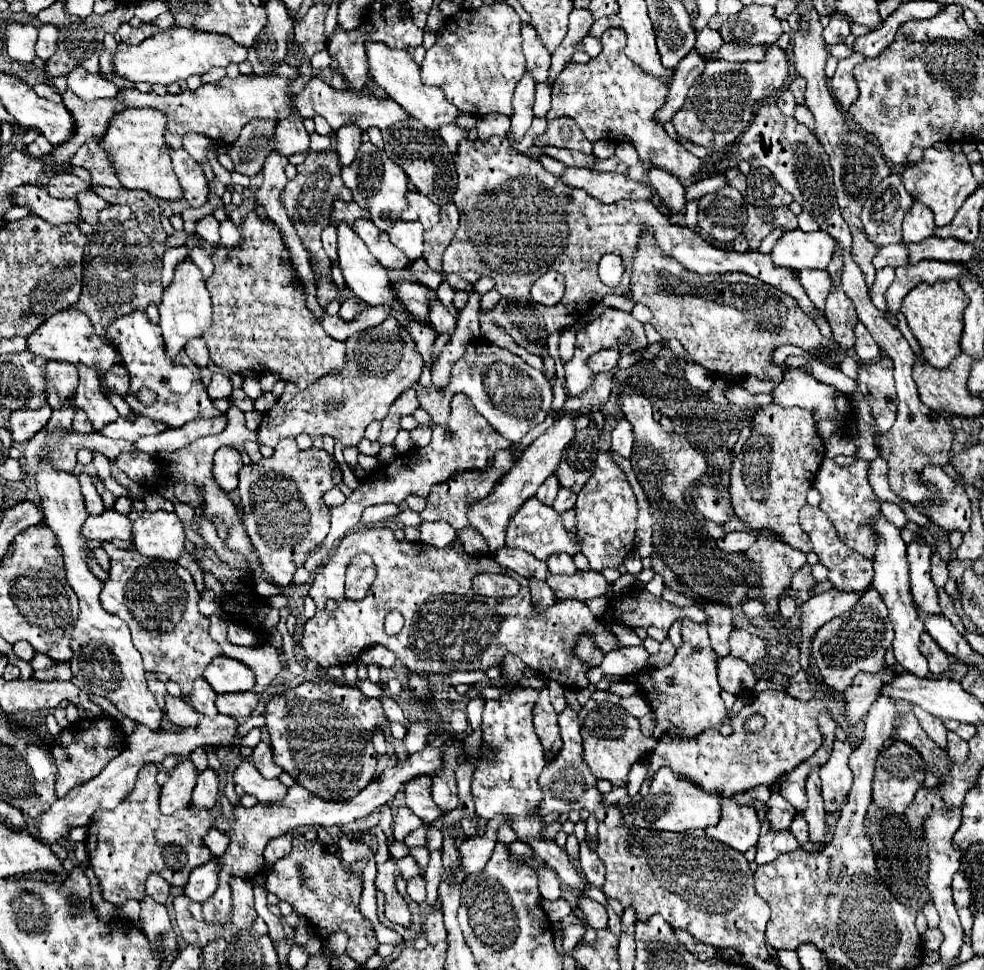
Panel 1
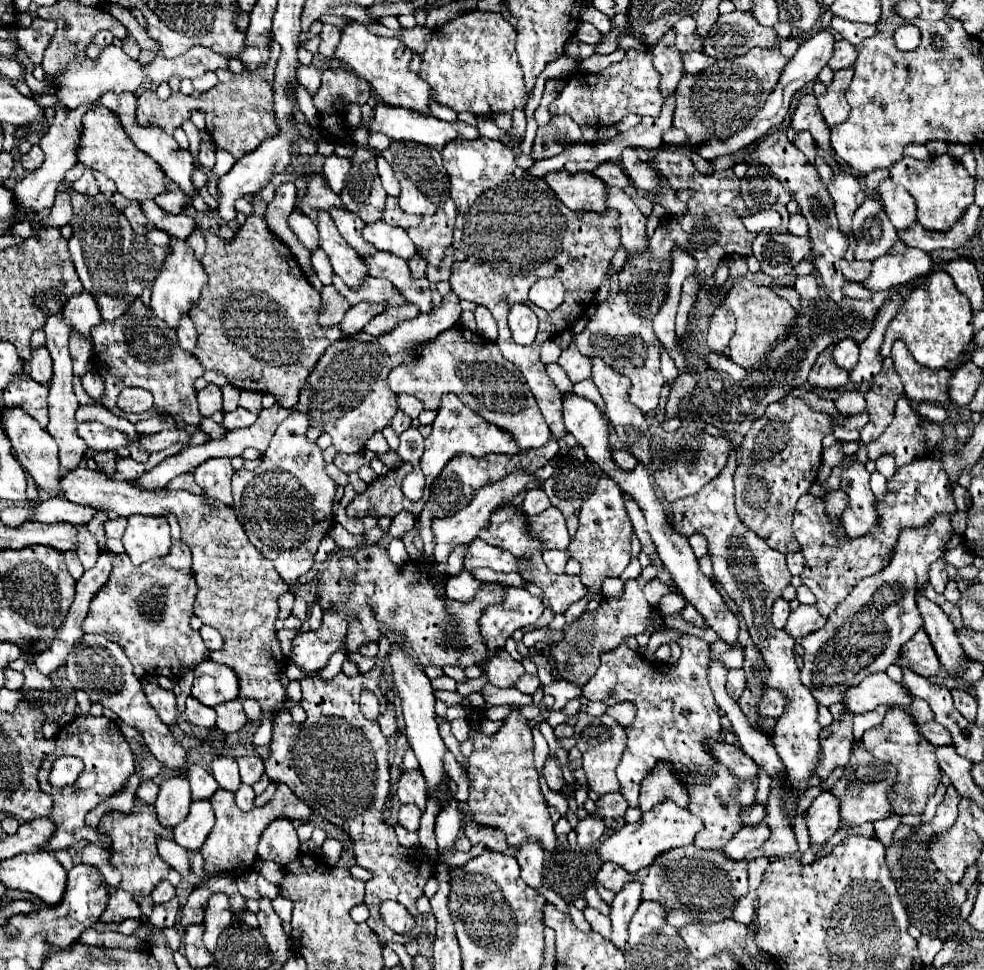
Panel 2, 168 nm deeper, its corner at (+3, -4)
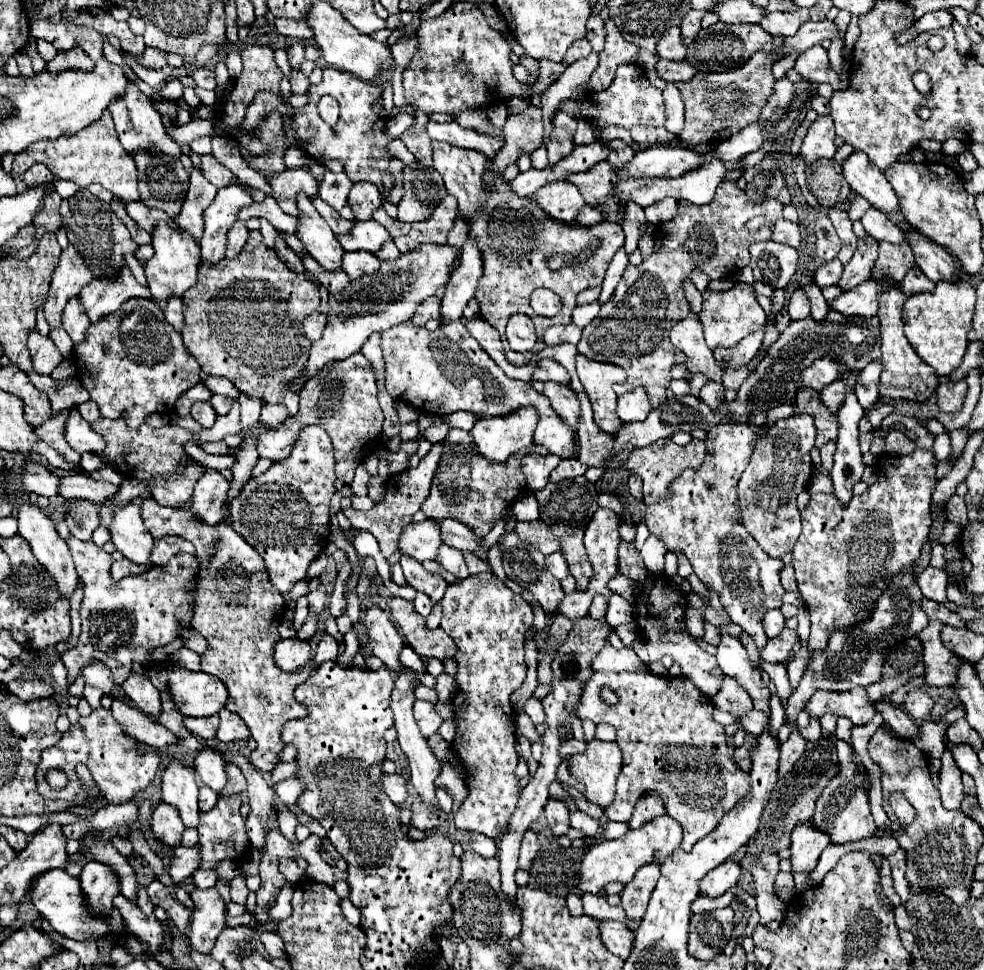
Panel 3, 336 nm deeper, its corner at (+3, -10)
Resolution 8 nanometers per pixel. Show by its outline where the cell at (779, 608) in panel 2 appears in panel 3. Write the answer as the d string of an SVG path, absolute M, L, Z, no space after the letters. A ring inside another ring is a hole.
M780 609L766 611L762 617L762 627L764 627L764 633L768 639L774 639L784 629L784 623L786 623L786 619L782 617Z

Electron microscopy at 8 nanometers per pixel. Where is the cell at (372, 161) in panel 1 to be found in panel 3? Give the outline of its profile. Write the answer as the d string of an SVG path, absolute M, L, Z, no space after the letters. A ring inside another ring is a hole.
M354 183L348 195L348 205L354 211L358 221L368 221L372 211L376 211L376 207L382 205L378 187L372 183Z

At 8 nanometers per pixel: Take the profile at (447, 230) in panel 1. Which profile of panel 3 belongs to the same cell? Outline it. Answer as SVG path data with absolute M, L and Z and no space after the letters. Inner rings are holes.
M446 195L434 209L432 217L420 223L412 223L412 231L408 235L394 239L396 247L400 249L400 253L408 253L420 247L422 243L436 243L436 245L446 243L446 237L454 225L456 213L458 213L456 197Z

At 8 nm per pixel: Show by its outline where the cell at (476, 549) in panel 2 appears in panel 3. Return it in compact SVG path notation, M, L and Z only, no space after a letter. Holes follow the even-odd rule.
M442 545L442 547L440 547L440 551L438 551L438 555L436 555L434 561L436 561L440 567L444 567L446 571L454 573L458 579L464 579L464 577L470 575L468 569L466 569L466 563L464 563L464 559L462 559L462 553L456 551L456 549L452 549L452 547L448 547L448 545Z

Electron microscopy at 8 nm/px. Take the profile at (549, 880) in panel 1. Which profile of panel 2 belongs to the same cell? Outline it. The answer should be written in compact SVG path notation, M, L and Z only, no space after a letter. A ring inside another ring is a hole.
M536 843L520 845L516 859L522 869L524 883L532 889L540 889L542 879L544 879L544 851L540 849L540 845L536 845Z

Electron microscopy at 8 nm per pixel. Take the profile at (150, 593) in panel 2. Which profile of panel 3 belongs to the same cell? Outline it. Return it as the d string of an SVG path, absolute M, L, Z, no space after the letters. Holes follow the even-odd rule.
M72 535L66 539L66 543L74 557L84 597L80 605L82 633L78 647L62 653L62 663L70 675L78 677L86 665L100 661L112 671L114 683L120 685L132 673L134 661L148 667L150 651L174 641L180 633L180 625L190 621L192 607L188 603L186 583L192 581L198 569L198 559L196 555L176 553L168 563L154 565L144 575L124 577L122 581L114 583L110 577L112 559L100 557L100 553L104 553L102 547L90 541L78 541Z

